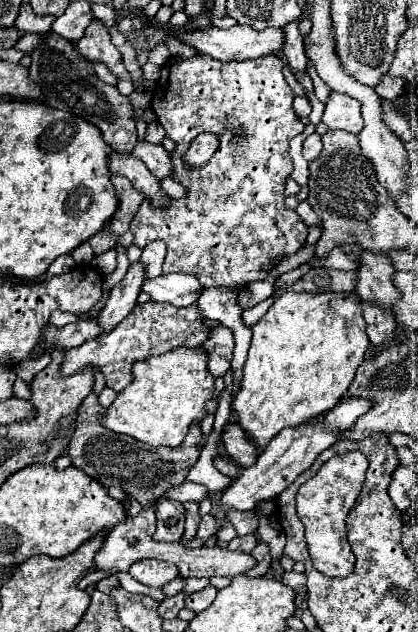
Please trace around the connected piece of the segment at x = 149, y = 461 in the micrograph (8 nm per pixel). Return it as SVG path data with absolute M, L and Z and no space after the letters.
M90 393L90 395L82 401L82 405L80 405L80 409L78 409L78 419L76 419L76 431L74 431L72 441L70 441L70 445L68 445L68 455L70 455L72 463L74 463L74 467L82 469L86 475L90 475L92 479L96 479L96 481L102 483L104 487L120 487L122 491L126 491L128 495L132 495L136 501L140 501L144 507L146 507L148 503L154 503L154 501L162 499L168 489L178 487L178 485L182 485L182 483L186 481L186 475L188 475L190 467L198 461L198 455L200 455L200 451L198 451L198 447L196 447L196 443L198 443L200 437L202 437L200 425L192 425L190 431L188 431L188 437L186 437L184 443L182 443L180 447L176 447L176 449L172 449L172 447L156 447L156 449L154 449L154 447L148 447L148 449L146 449L144 443L138 443L136 439L132 439L132 437L128 437L128 435L118 435L118 433L106 429L106 427L102 425L102 415L104 415L104 413L106 413L106 409L102 409L102 405L98 405L98 397L96 397L94 393Z

